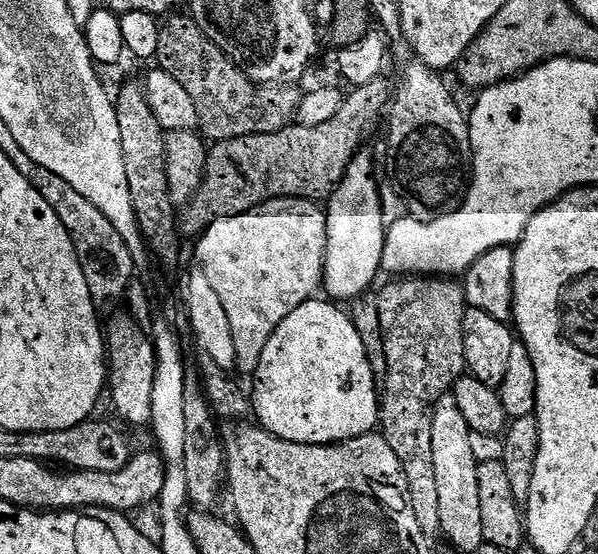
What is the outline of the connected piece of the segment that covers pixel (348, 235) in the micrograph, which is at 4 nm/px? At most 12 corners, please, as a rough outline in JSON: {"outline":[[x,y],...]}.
{"outline":[[353,155],[325,205],[322,288],[339,303],[380,276],[375,169]]}

